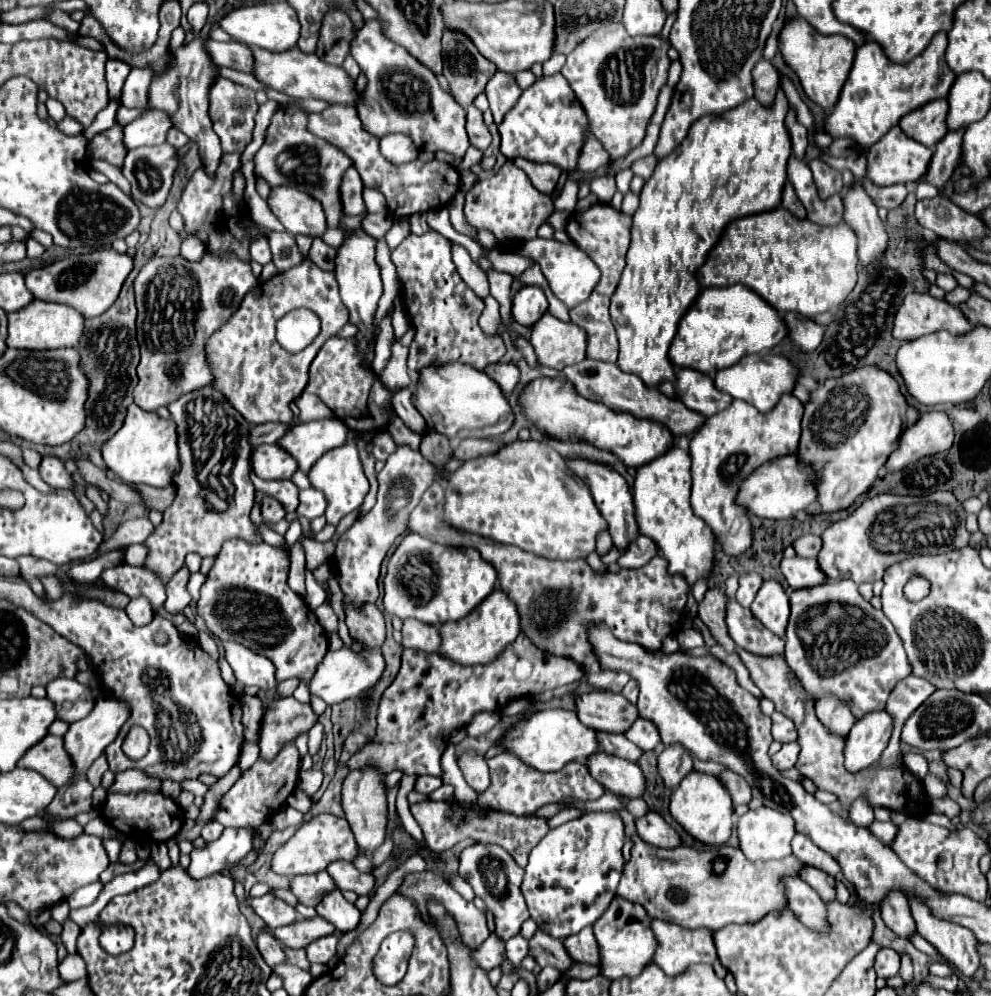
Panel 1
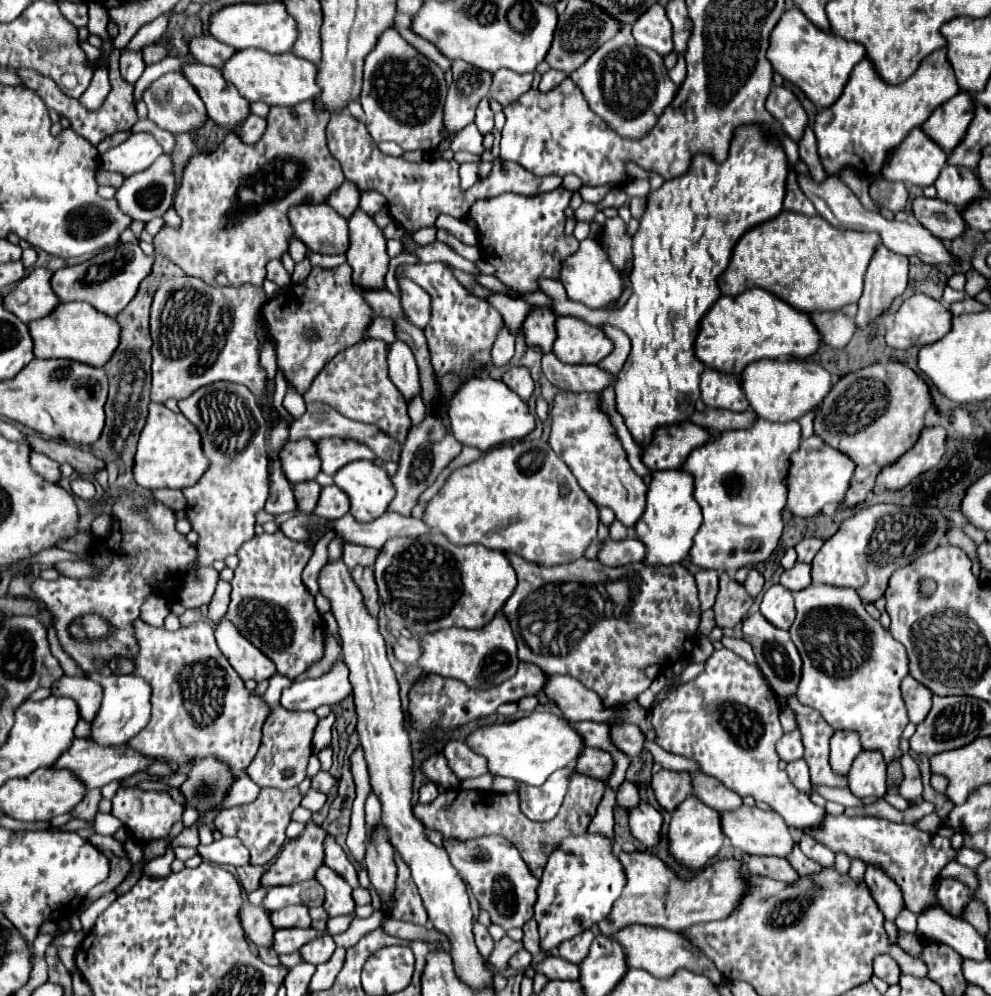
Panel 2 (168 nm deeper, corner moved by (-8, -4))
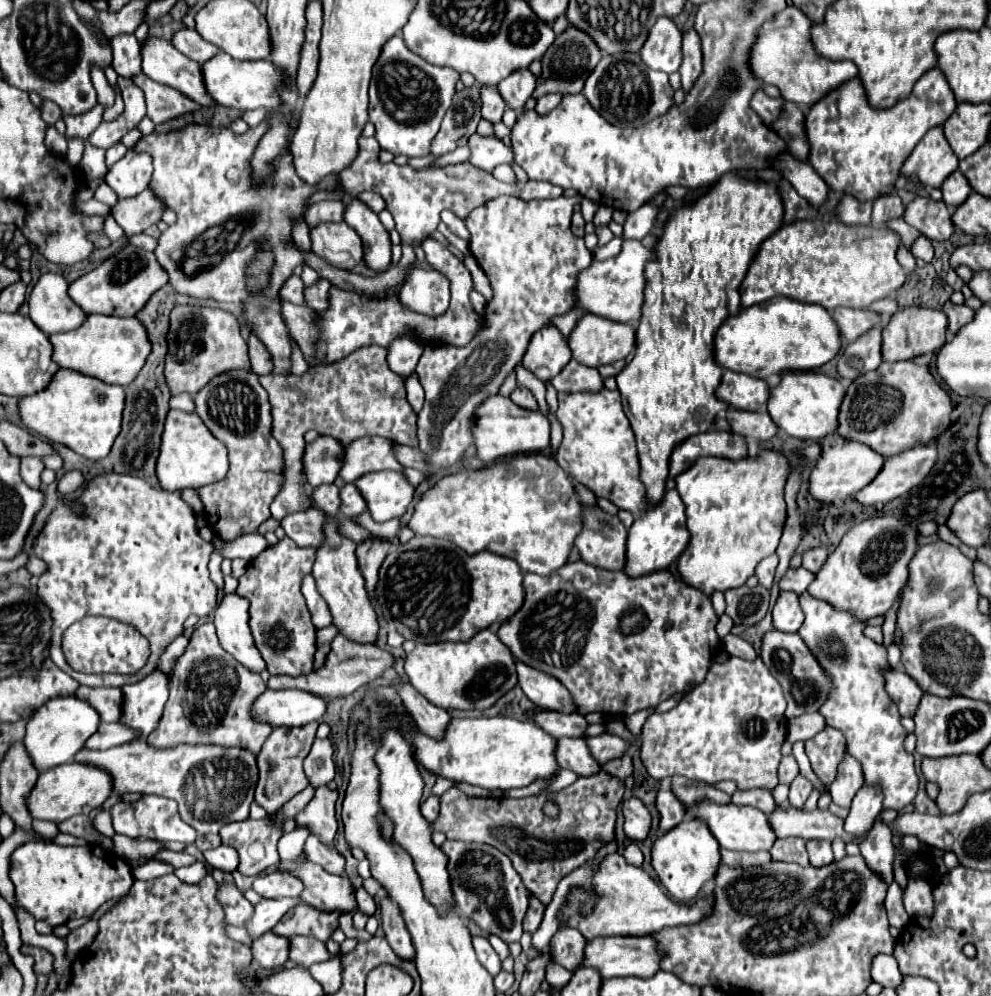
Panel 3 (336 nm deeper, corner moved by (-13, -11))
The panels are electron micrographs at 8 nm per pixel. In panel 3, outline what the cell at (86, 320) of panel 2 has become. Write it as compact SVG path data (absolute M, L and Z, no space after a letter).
M87 315L87 321L73 331L63 335L51 335L53 357L61 367L85 373L89 377L97 377L109 385L127 387L135 381L139 371L143 369L149 353L151 341L147 337L145 325L137 317L111 317L111 315Z

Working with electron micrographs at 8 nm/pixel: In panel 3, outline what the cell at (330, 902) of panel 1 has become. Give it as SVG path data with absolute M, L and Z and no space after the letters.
M281 861L277 865L277 871L289 873L291 877L303 881L305 889L299 895L301 903L313 905L323 911L339 909L343 913L349 913L357 909L349 877L335 877L327 873L321 865L315 865L311 861Z

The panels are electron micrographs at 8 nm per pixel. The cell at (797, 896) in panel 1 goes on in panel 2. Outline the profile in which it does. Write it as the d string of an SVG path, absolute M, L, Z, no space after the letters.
M748 854L742 858L746 860L746 870L750 870L750 874L766 876L784 884L794 884L800 878L800 874L790 866L786 858L762 858L762 856L748 856Z

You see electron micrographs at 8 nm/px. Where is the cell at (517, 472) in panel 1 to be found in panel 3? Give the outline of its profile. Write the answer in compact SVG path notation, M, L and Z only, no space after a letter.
M525 453L523 457L507 457L507 461L495 461L485 469L465 469L445 475L421 495L407 525L415 535L447 539L461 547L467 555L491 551L495 555L517 561L523 573L551 575L555 569L567 563L567 555L573 549L573 539L579 533L579 497L569 475L559 465L555 465L553 459L543 453Z

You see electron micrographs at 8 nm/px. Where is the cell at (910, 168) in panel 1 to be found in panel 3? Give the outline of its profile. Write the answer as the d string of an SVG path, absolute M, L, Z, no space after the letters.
M935 127L927 131L927 137L923 137L923 141L915 147L915 153L907 157L903 175L917 173L923 185L939 187L945 177L957 169L957 163L959 159L951 151L951 145L943 135L943 127Z

